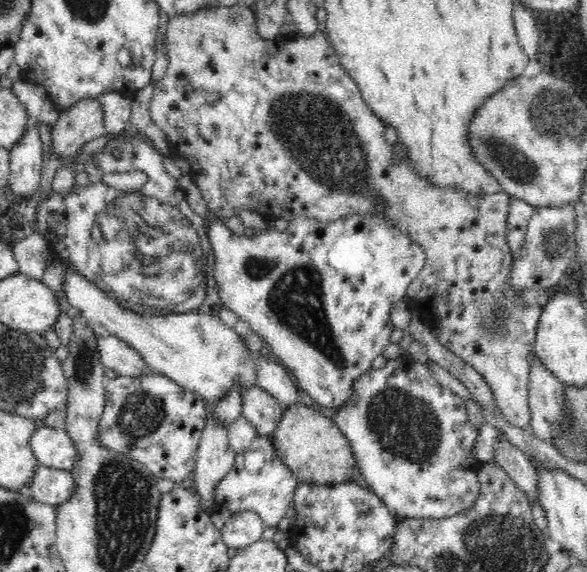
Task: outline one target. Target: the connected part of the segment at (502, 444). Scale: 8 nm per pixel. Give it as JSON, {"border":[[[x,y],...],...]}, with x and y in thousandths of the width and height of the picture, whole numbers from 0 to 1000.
{"border":[[[853,757],[845,766],[838,806],[855,815],[886,857],[899,865],[905,879],[917,878],[918,881],[918,829],[915,820],[906,813],[903,802],[894,797],[893,790],[884,788],[879,780],[872,780],[862,762],[855,762]]]}

